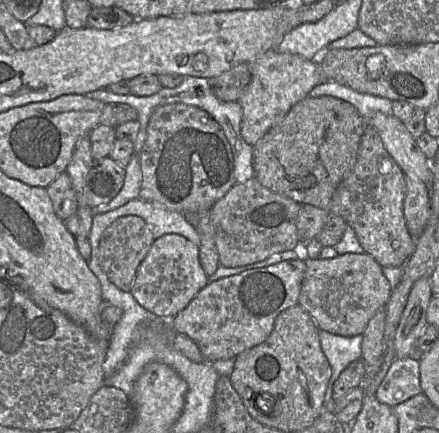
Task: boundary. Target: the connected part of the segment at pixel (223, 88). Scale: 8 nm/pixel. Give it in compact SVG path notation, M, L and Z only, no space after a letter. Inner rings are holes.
M239 63L215 78L210 85L215 96L221 101L238 101L251 80L250 63Z

